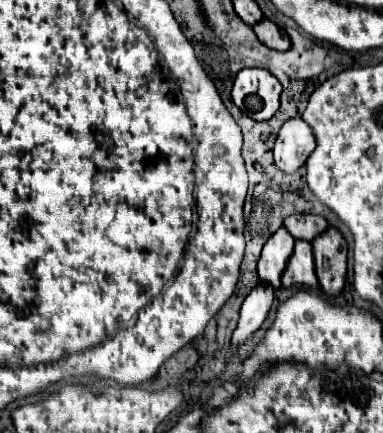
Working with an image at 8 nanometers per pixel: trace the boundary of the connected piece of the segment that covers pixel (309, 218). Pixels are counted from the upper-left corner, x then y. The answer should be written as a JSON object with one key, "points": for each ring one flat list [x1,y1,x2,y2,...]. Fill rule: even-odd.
{"points":[[294,214,284,220,284,228,294,236,294,240,312,242,316,236,328,230,328,222,314,214]]}

